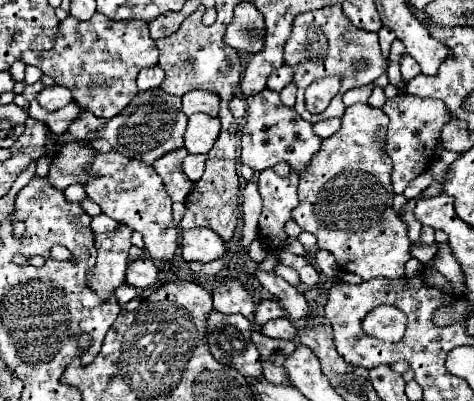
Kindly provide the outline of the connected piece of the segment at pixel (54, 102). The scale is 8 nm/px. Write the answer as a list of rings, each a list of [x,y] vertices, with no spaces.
[[[52,85],[52,87],[44,87],[36,99],[42,109],[58,111],[72,101],[72,93],[68,93],[68,89],[64,89],[62,85]]]

